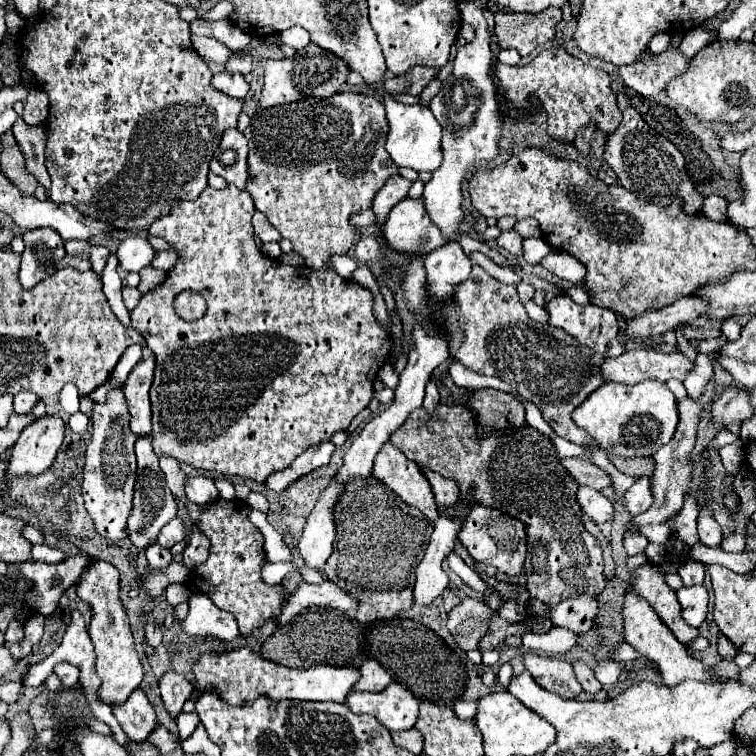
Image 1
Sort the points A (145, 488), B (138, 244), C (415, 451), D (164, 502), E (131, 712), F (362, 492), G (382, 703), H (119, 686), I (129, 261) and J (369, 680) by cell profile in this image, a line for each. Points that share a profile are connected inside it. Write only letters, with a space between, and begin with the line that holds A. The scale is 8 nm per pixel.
A D
B I
C
E
F
G
H
J

